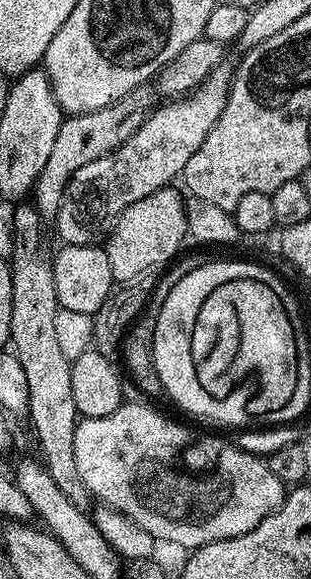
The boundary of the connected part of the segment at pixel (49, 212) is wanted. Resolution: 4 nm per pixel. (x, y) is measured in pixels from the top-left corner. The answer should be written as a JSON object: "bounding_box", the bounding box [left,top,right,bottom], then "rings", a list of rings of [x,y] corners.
{"bounding_box":[33,86,155,219],"rings":[[[147,86],[136,88],[109,106],[102,107],[101,110],[64,119],[58,130],[57,139],[53,142],[52,153],[49,154],[44,169],[38,175],[33,193],[34,206],[46,219],[54,219],[59,212],[61,202],[64,200],[64,192],[73,173],[81,166],[88,165],[89,162],[114,151],[144,123],[155,104],[154,91],[149,89],[150,87]]]}

